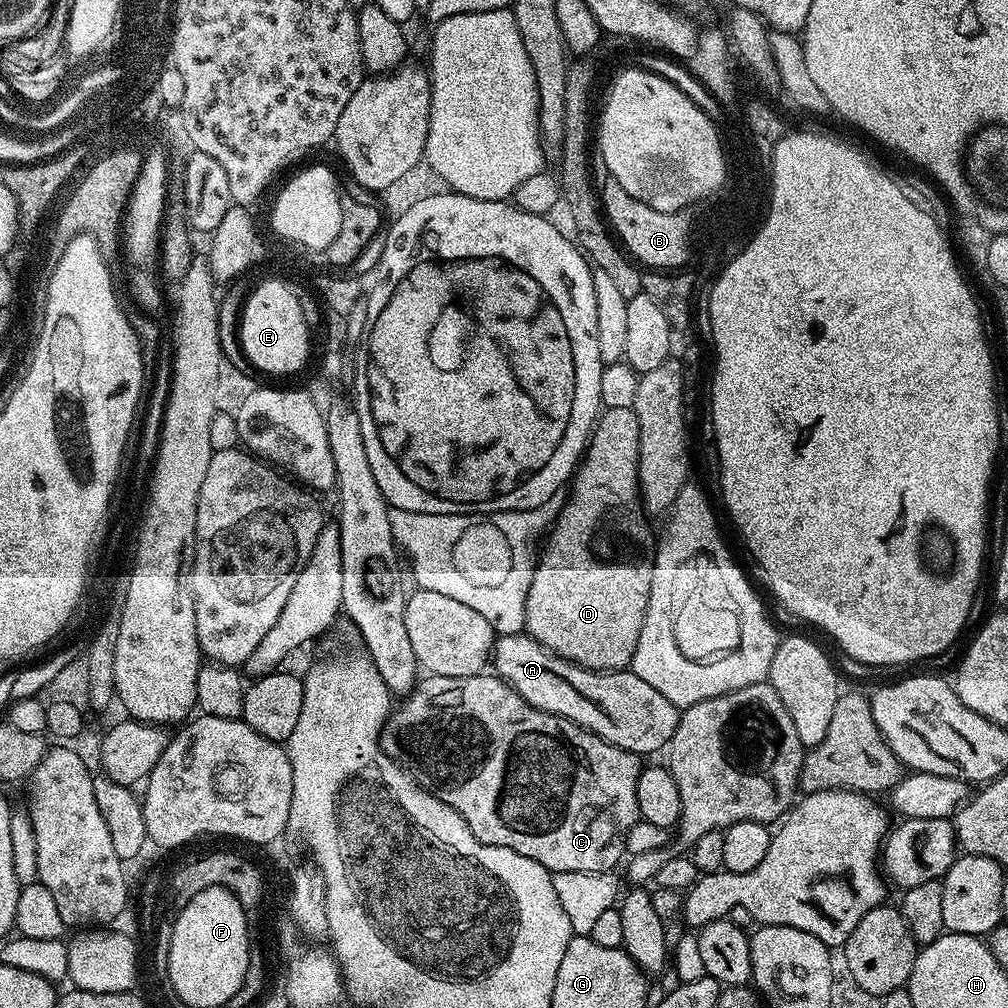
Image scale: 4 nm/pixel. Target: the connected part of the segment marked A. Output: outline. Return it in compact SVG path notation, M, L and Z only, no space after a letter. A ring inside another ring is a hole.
M527 634L499 637L496 647L492 649L491 663L494 665L495 675L504 680L522 698L526 698L530 706L573 720L578 726L595 732L597 736L622 750L645 754L644 752L656 752L659 748L660 751L667 749L670 738L680 721L678 709L669 700L662 698L662 694L658 694L658 690L654 690L650 682L642 682L638 674L630 670L595 672L589 668L583 668L554 655L546 646L542 646L534 637Z

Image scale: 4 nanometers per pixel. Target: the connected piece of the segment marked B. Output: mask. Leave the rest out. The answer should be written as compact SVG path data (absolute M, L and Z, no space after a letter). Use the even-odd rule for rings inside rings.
M608 178L605 181L604 189L601 187L598 192L602 215L623 251L648 270L683 269L690 260L685 255L686 218L654 210L654 206L646 206L646 202L626 194L626 190L622 190L616 180Z

